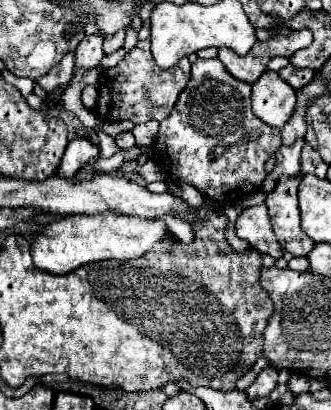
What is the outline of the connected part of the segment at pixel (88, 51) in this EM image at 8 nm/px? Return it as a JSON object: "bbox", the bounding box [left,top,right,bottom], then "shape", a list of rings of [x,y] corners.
{"bbox":[76,34,104,68],"shape":[[[98,34],[86,36],[80,42],[80,46],[76,48],[76,66],[84,66],[84,68],[100,66],[100,60],[104,58],[102,42],[104,42],[104,38],[98,36]]]}

